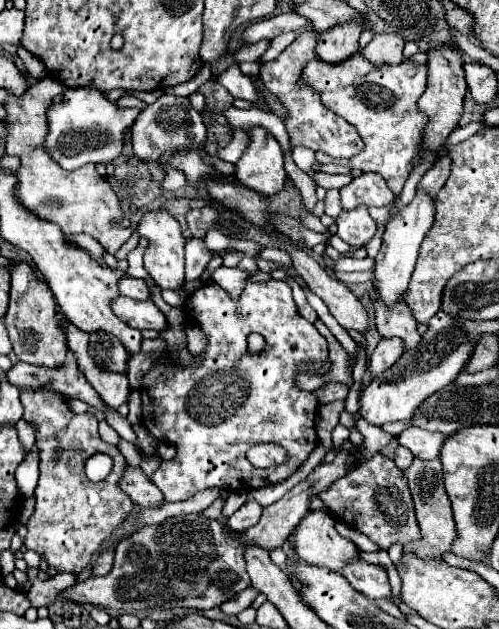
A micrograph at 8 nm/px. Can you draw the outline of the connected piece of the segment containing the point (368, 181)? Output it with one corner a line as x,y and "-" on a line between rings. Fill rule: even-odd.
363,173
361,177
353,179
347,187
341,189
341,205
343,209
353,209
361,203
367,207
383,207
395,199
395,193
387,187
385,179
379,175

